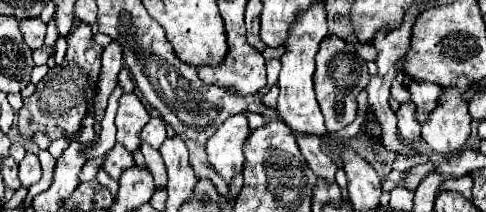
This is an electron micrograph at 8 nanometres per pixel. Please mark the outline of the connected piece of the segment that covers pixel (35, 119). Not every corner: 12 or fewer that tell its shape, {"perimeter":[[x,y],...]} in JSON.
{"perimeter":[[81,22],[55,66],[23,100],[17,128],[67,138],[87,112],[103,48]]}

